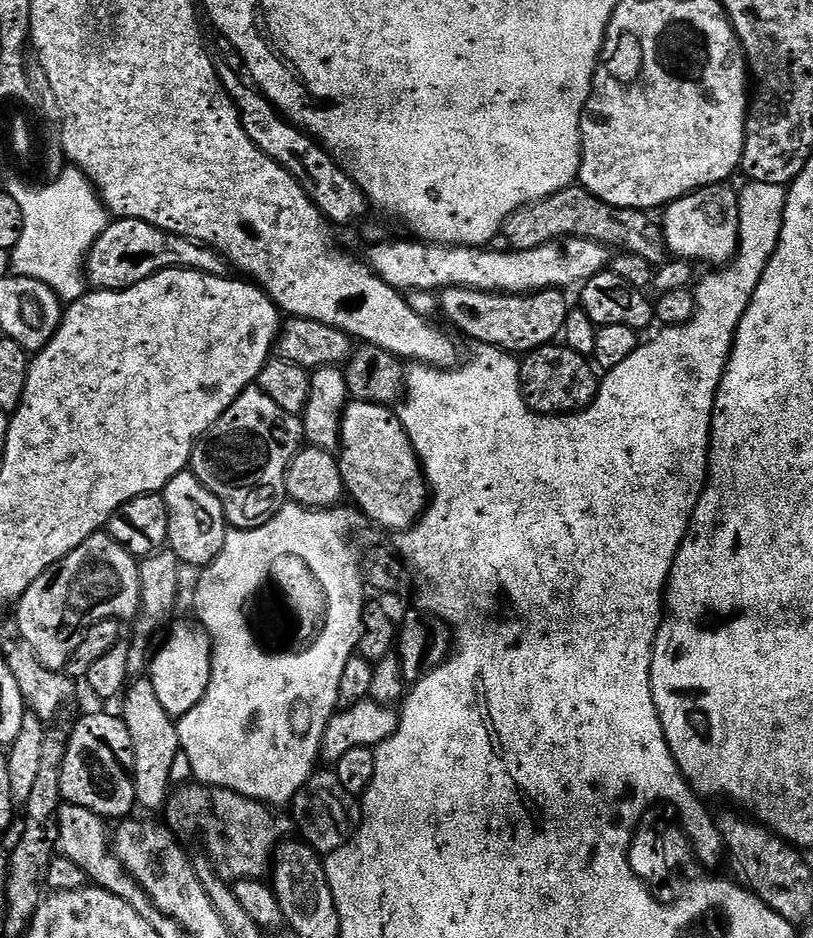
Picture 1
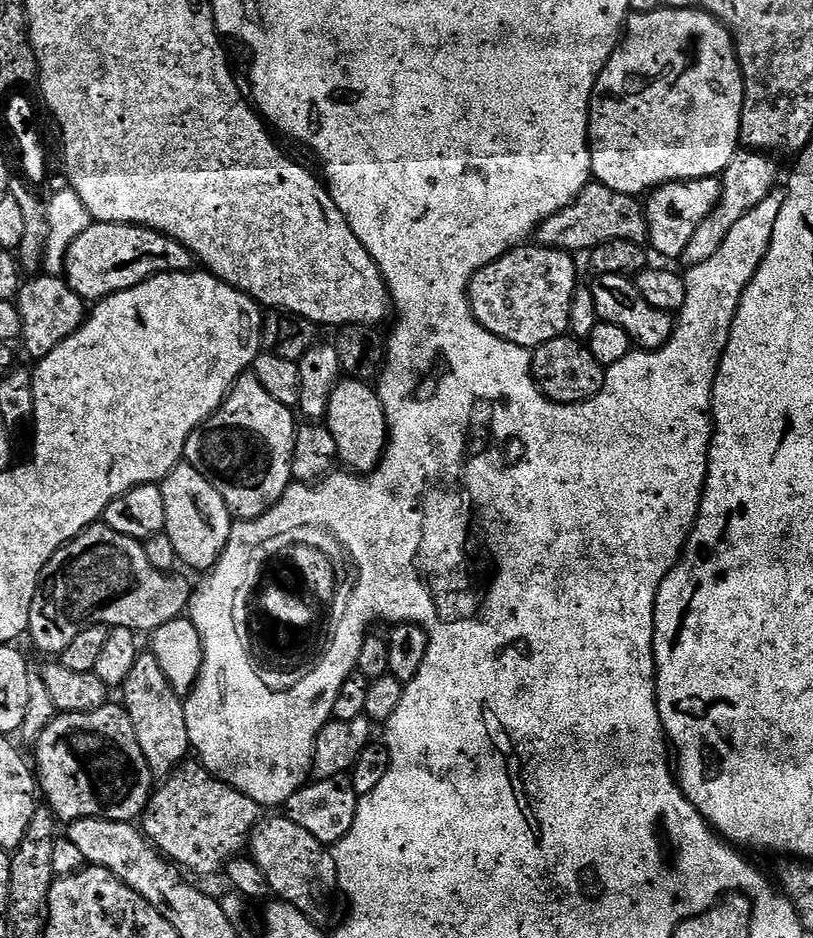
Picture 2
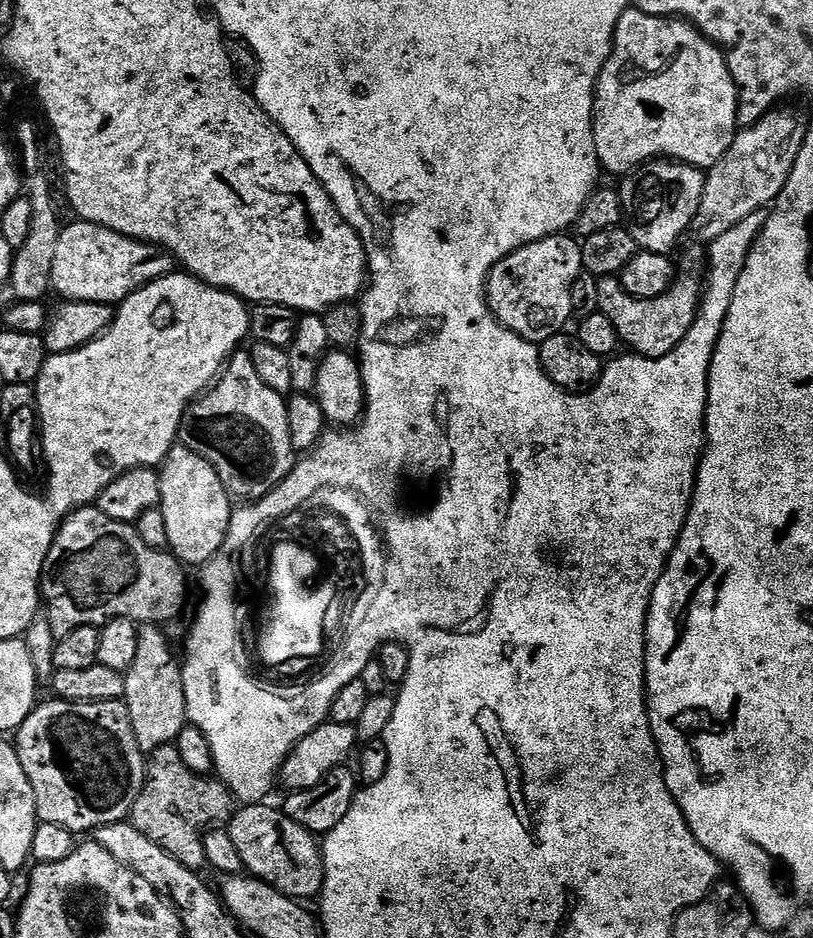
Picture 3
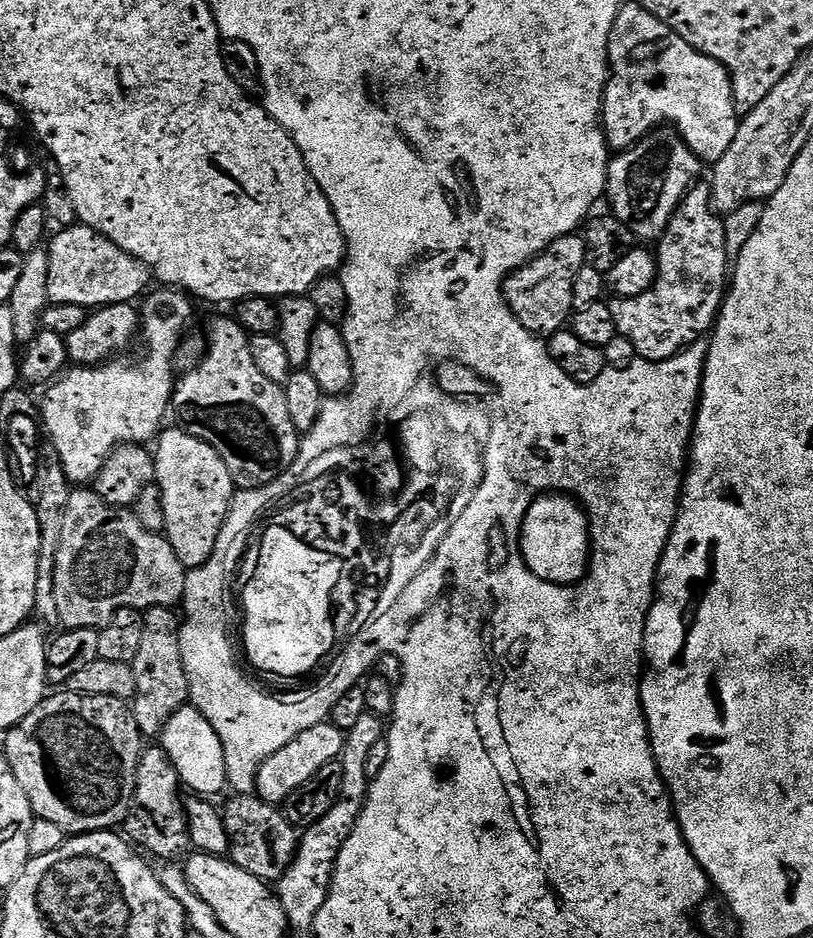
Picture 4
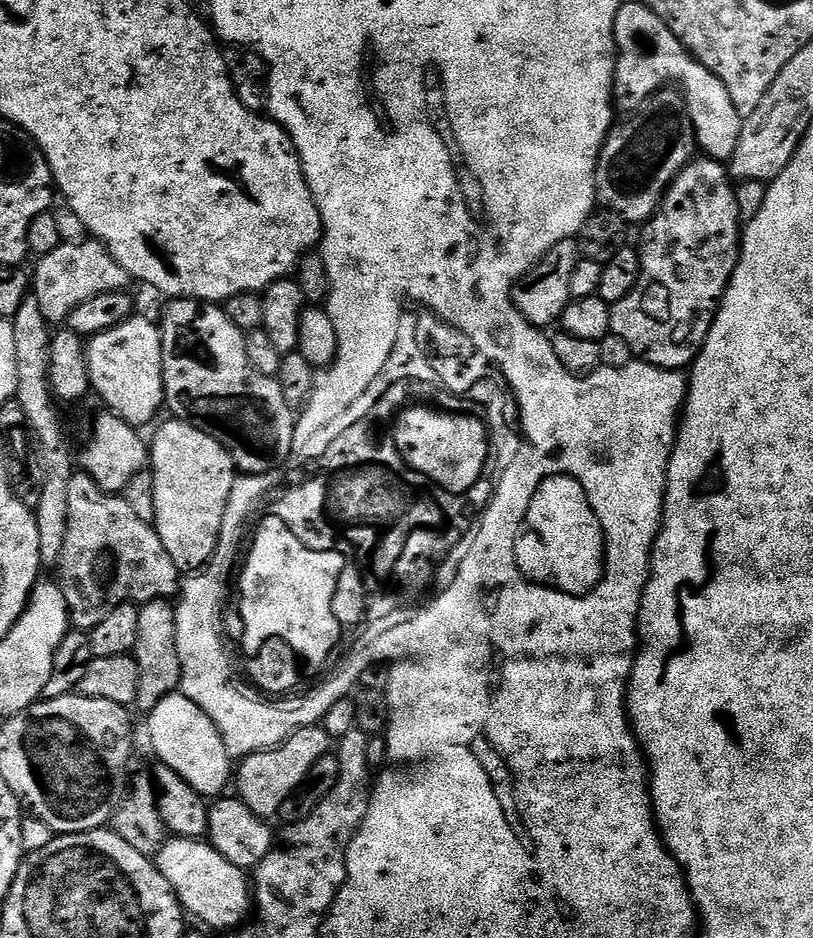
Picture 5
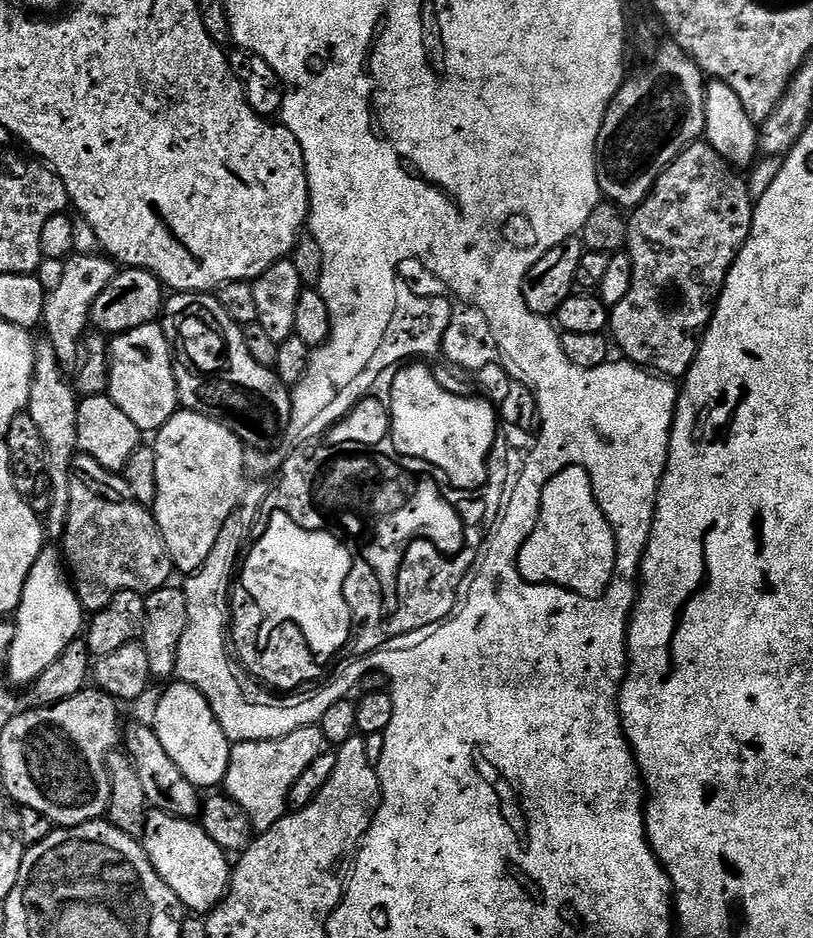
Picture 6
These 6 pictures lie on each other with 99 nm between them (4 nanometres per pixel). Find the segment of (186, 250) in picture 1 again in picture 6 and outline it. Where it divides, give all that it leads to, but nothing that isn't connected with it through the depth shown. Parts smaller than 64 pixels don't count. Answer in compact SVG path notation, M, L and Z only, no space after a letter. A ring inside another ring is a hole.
M73 255L63 265L64 273L56 285L51 285L44 301L44 319L42 328L48 331L46 340L52 344L61 365L75 365L82 356L82 345L90 328L92 307L98 302L98 294L110 286L118 271L117 265L107 255L82 256ZM65 267L65 268L64 268ZM85 331L85 332L84 332ZM76 360L76 361L75 361Z

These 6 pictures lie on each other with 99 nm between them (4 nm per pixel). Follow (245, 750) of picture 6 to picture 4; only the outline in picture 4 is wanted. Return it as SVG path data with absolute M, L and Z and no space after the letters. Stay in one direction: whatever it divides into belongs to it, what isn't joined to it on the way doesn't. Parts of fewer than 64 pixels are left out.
M331 722L310 726L310 730L302 730L302 734L294 738L294 742L286 742L286 746L278 750L278 754L270 754L270 758L266 758L266 762L258 770L255 795L267 804L283 805L284 800L290 798L290 794L294 794L298 786L310 782L310 778L314 778L314 774L318 774L322 766L335 764L343 757L345 735L341 728Z

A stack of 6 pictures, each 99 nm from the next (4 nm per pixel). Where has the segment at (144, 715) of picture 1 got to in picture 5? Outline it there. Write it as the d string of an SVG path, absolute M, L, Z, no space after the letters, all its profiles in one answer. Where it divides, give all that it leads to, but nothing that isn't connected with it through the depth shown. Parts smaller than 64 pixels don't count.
M171 599L151 600L148 604L139 605L138 642L134 655L138 662L140 677L138 678L138 698L135 702L137 709L148 714L158 706L160 699L175 693L180 687L182 666L178 662L178 626L176 625L176 604Z

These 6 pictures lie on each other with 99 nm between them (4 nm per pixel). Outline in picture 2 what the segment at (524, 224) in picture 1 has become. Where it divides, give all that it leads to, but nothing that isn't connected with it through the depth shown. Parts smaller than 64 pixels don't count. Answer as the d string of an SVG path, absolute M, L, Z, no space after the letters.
M589 182L565 208L543 220L535 232L535 243L541 248L560 248L564 252L587 254L593 248L602 246L602 242L621 240L645 243L648 224L645 222L643 205L635 197L618 194L618 190Z

